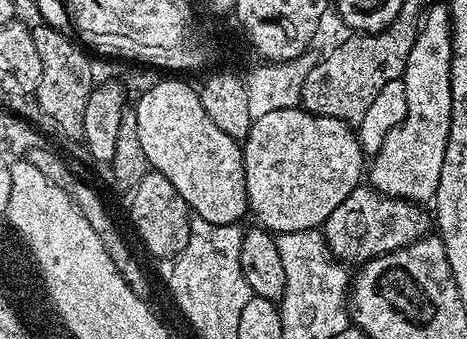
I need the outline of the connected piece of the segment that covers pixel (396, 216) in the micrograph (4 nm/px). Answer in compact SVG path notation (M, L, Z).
M359 186L330 212L320 228L333 258L352 266L360 266L378 255L389 254L425 237L432 226L431 215L419 203L402 201L380 194L370 186Z

